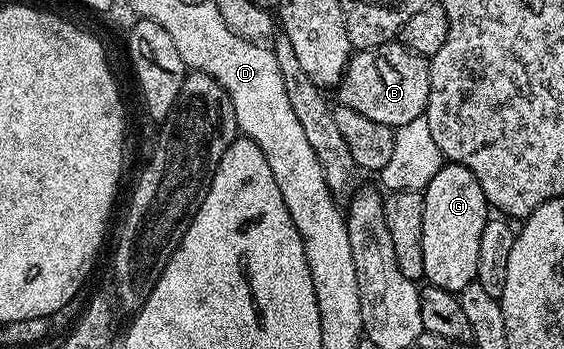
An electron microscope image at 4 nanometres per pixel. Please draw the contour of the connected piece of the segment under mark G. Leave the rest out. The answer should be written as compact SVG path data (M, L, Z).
M444 163L422 190L425 215L421 219L421 251L425 255L426 284L456 295L477 280L477 259L481 255L481 231L489 220L487 197L469 167Z

